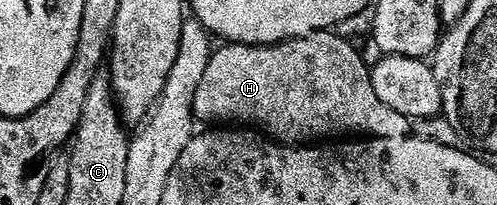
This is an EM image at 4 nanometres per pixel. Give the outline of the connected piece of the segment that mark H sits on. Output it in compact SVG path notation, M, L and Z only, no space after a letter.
M328 30L296 39L291 60L287 60L286 43L270 46L224 43L220 52L219 49L212 51L205 78L201 78L201 86L197 86L194 115L200 121L228 120L231 123L228 125L231 126L254 126L284 146L307 146L312 142L331 142L336 138L388 140L410 137L412 121L397 114L397 110L389 110L389 106L385 106L385 102L377 98L369 64L363 61L362 54L349 41L342 40L335 34Z

